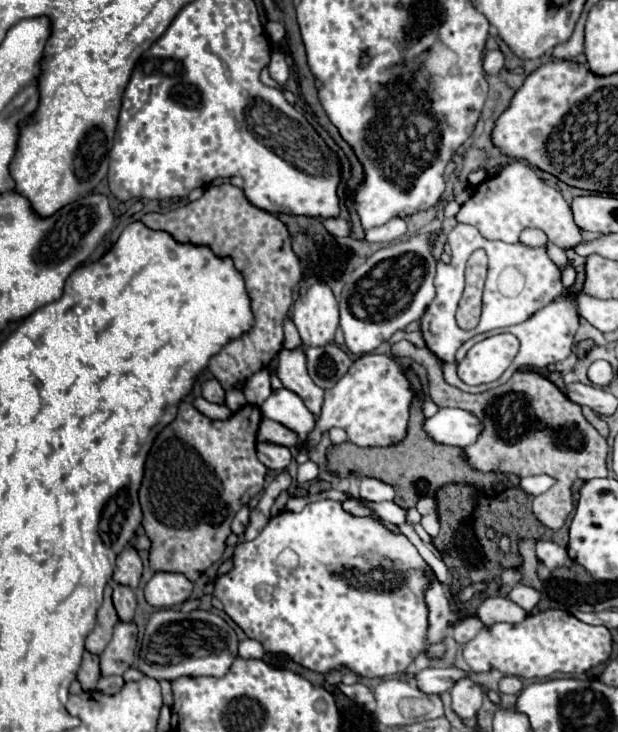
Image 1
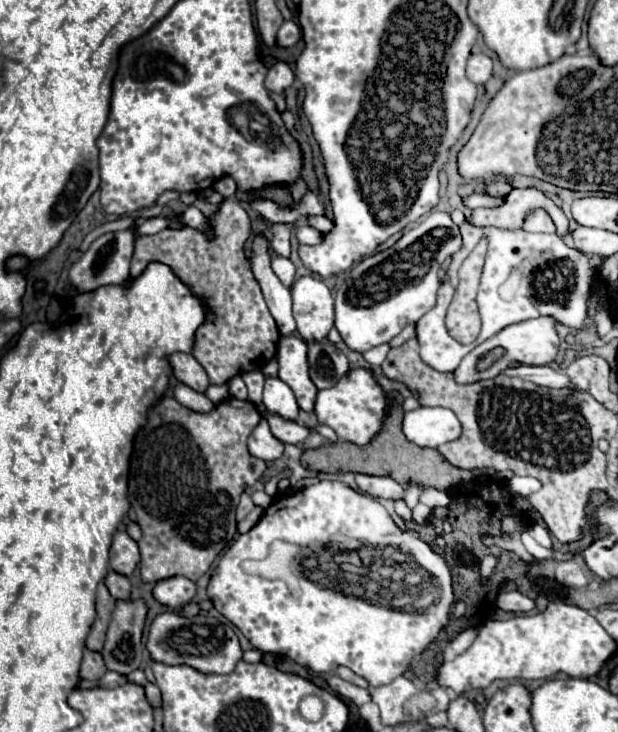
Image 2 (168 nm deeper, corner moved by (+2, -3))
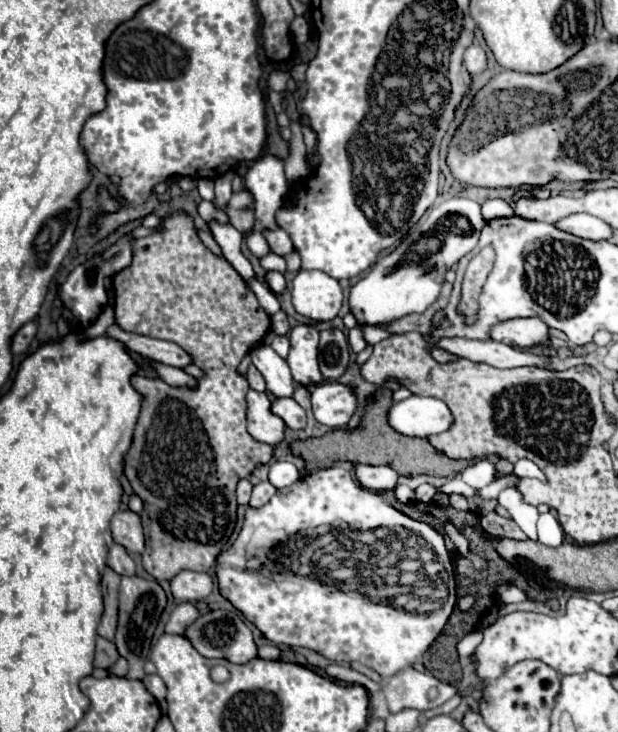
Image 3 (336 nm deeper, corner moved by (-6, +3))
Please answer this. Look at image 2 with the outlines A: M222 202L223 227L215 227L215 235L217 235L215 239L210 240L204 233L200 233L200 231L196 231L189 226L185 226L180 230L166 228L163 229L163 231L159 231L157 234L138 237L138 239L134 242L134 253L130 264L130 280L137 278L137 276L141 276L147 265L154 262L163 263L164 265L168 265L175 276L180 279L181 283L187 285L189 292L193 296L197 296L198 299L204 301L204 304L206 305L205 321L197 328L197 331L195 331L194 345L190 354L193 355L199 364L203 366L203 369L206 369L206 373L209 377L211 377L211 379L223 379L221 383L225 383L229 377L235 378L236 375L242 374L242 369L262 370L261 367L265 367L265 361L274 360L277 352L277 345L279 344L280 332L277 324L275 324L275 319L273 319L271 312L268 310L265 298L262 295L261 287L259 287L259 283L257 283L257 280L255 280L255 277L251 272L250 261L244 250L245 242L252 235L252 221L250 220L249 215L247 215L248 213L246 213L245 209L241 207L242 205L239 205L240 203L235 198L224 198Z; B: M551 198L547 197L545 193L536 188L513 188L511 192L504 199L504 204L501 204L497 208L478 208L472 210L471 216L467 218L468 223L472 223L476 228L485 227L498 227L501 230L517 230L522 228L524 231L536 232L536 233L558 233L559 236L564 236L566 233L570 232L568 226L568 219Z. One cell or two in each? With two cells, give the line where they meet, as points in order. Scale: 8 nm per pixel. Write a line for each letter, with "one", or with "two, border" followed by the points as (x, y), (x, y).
A: one
B: two, border (522, 228), (522, 222), (527, 213), (530, 210), (541, 207), (549, 216), (556, 231)

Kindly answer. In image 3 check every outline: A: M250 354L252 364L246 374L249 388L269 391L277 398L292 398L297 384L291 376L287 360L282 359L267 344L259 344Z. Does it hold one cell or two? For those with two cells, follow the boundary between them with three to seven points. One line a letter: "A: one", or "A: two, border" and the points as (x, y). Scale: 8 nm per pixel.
A: two, border (251, 364), (264, 378), (266, 390)

